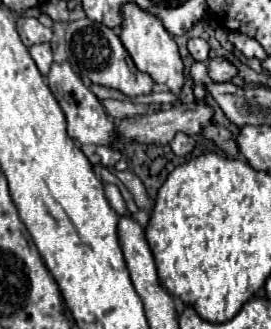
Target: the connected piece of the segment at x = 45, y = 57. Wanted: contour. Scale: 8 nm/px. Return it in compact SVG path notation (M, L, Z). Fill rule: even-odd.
M49 43L33 45L29 51L31 51L31 57L33 57L33 61L37 63L41 75L47 75L47 73L49 73L49 67L51 67L51 63L53 63L53 49L51 49L51 45L49 45Z

